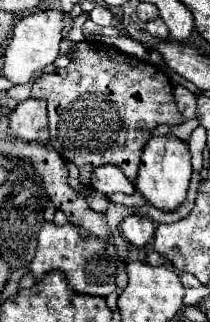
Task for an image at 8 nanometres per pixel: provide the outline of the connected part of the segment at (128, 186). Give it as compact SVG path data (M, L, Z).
M119 166L95 168L89 184L91 184L91 188L105 192L105 194L115 194L115 192L133 194L135 192L135 186L127 180L127 176L123 174L123 170Z

